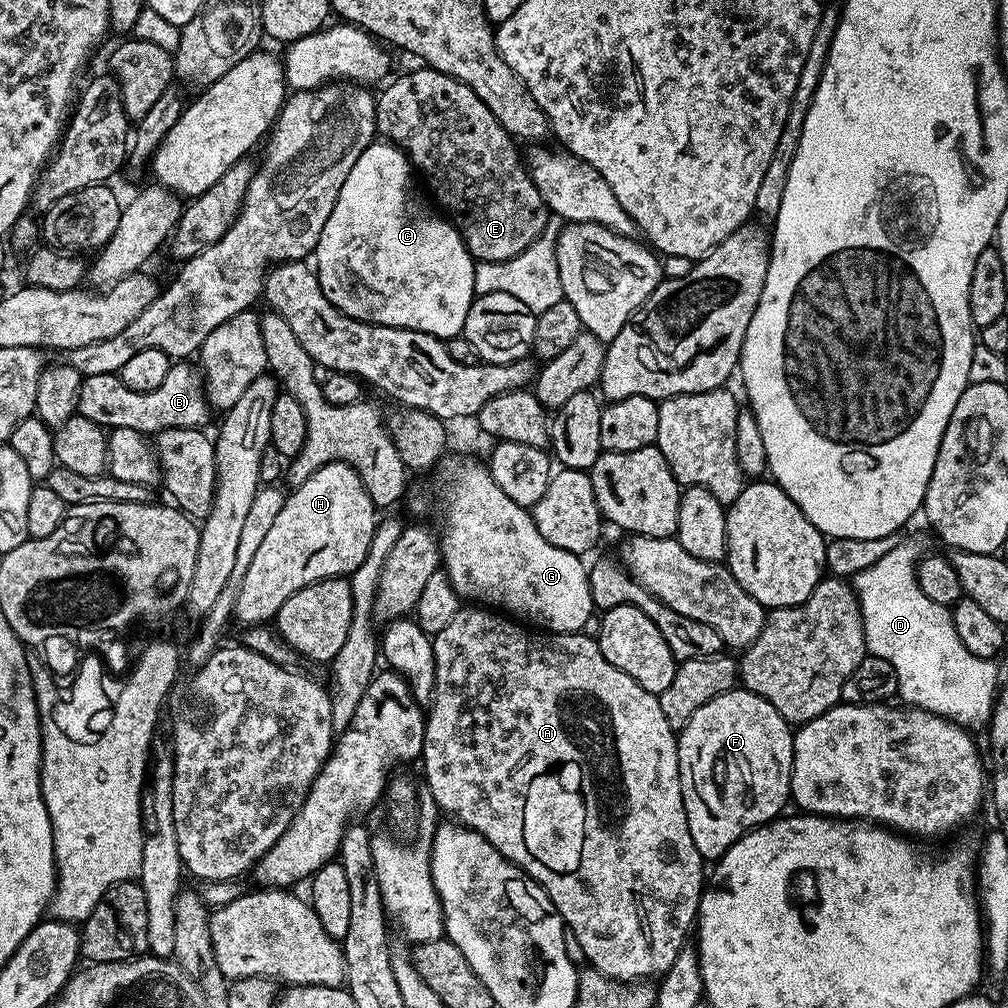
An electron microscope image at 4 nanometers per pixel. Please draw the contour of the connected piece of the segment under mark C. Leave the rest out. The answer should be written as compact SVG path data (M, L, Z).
M387 142L368 144L366 150L362 150L362 158L358 158L358 162L354 162L354 170L350 170L346 182L342 182L342 190L334 202L334 210L330 210L330 218L326 218L326 226L322 226L322 234L318 238L314 253L314 271L318 282L322 286L322 294L326 294L328 301L338 311L346 313L347 316L352 316L355 320L364 320L367 324L381 324L382 326L418 330L431 336L438 336L441 340L447 342L453 336L461 335L464 331L466 314L476 296L474 270L477 261L473 260L472 255L468 253L468 248L464 245L464 240L460 237L460 231L456 229L455 224L443 215L438 214L437 209L431 203L429 203L430 205L423 204L416 197L415 190L408 188L408 179L411 176L414 176L412 163L395 144Z

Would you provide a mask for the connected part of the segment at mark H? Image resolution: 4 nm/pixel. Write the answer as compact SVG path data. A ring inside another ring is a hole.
M336 460L332 464L322 466L322 470L310 474L306 482L295 485L291 491L285 495L278 518L271 524L266 538L255 551L245 582L240 589L233 617L236 622L242 622L241 625L258 626L271 621L282 602L290 598L290 594L310 586L315 580L328 580L332 576L351 577L366 558L370 548L371 538L378 523L378 509L370 498L362 478L349 464Z

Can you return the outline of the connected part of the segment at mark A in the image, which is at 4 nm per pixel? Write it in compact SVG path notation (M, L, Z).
M468 606L456 612L446 630L432 636L432 649L434 694L424 722L422 765L433 802L448 815L445 817L489 840L511 864L539 882L566 928L578 938L591 967L625 982L648 982L663 977L670 966L674 966L674 958L678 958L680 949L685 947L687 940L684 939L687 936L689 939L693 931L700 910L700 896L706 887L706 861L698 854L694 838L690 838L678 770L678 736L670 722L666 722L666 714L662 714L659 695L642 690L630 674L606 662L593 637L566 632L533 634L523 623L484 606Z

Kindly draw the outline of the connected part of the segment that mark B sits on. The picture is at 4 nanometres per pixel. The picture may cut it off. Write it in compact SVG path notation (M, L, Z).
M173 363L162 386L158 386L158 390L145 392L130 390L130 386L126 386L126 382L122 382L115 372L83 377L78 390L76 411L105 430L129 428L145 434L155 434L171 428L203 429L208 420L210 405L204 395L201 373L188 364L191 363Z

